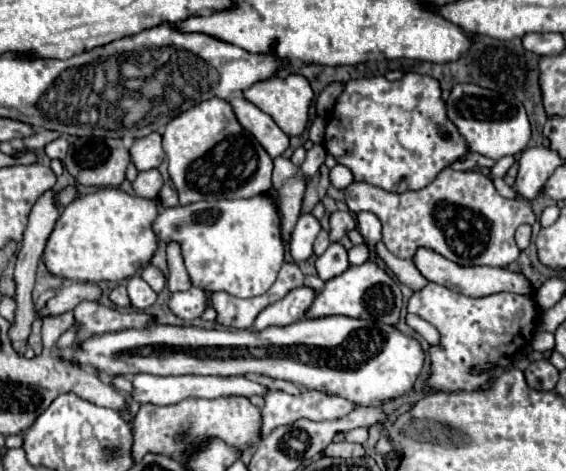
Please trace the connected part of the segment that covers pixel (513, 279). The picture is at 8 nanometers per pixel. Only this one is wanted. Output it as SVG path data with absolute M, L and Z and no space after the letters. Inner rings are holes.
M425 247L417 251L413 263L423 273L425 279L429 279L433 283L439 283L443 287L449 287L449 289L453 289L457 293L469 295L469 297L495 295L497 291L513 291L517 295L525 295L525 291L535 293L535 287L531 285L531 281L519 271L509 271L509 269L503 269L503 267L459 267L457 263L453 263L453 261L437 255L435 251L425 249Z

